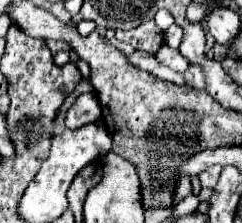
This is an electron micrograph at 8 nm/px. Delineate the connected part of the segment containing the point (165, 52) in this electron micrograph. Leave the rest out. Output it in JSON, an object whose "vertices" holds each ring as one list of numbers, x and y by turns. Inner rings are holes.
{"vertices":[[162,44,160,50,154,56,158,58,158,62,162,62,164,66,168,66,168,68,172,68,176,72,184,72,188,68,188,62,186,62,186,58,182,58,180,50,174,50,174,48,166,46,166,44]]}

